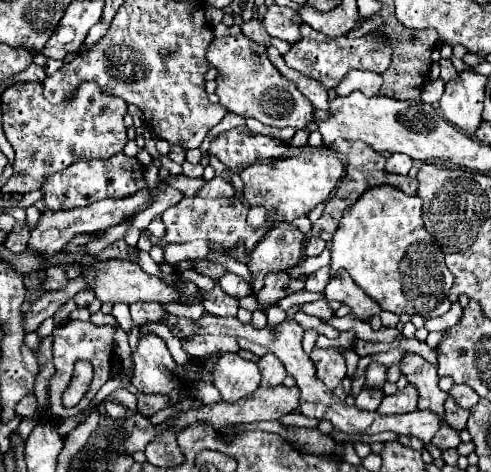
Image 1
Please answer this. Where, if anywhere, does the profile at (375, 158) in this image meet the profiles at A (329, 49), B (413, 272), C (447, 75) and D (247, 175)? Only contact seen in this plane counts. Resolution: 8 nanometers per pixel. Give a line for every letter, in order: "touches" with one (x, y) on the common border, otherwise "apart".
A: apart
B: touches (362, 194)
C: apart
D: touches (337, 183)

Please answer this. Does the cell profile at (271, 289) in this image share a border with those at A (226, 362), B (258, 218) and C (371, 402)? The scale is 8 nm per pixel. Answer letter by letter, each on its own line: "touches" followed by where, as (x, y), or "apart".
A: apart
B: apart
C: apart

